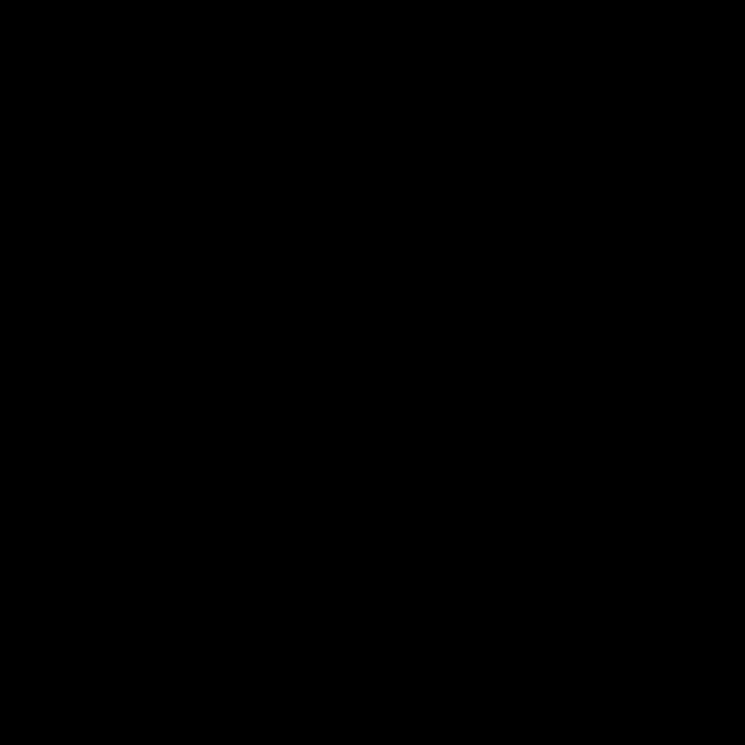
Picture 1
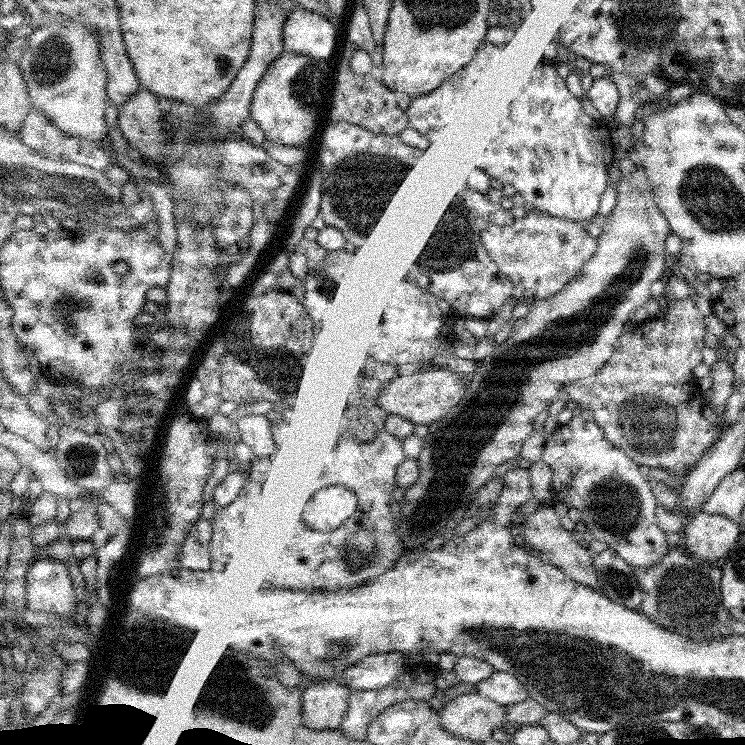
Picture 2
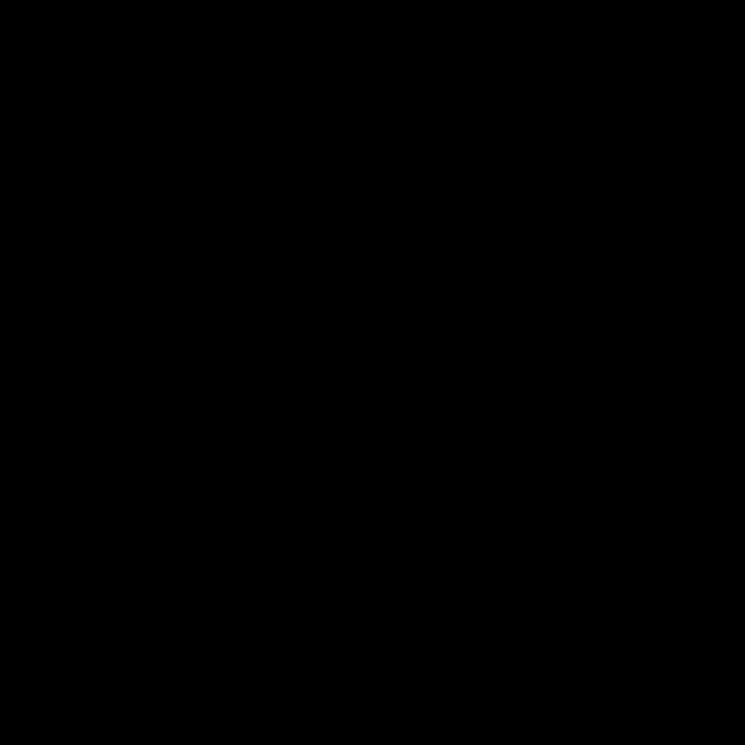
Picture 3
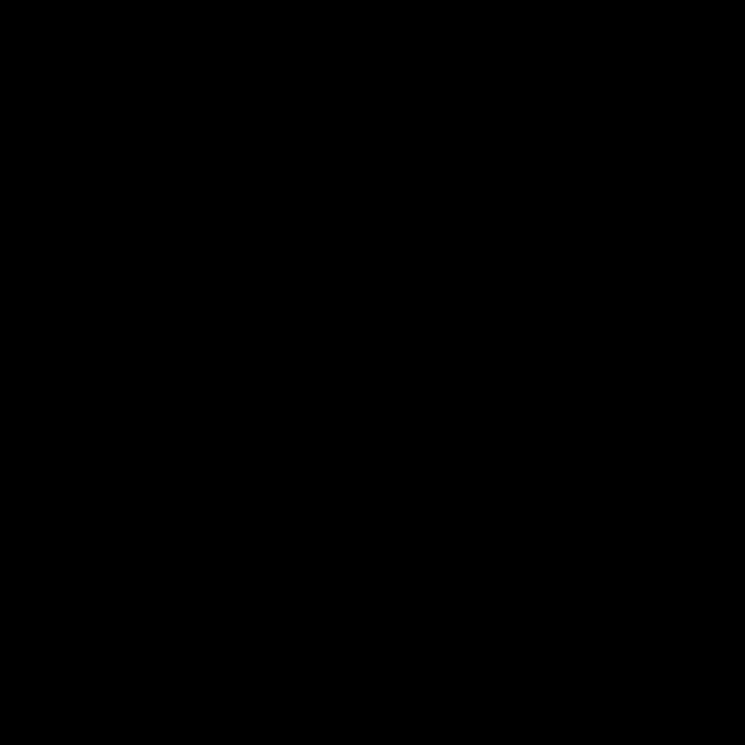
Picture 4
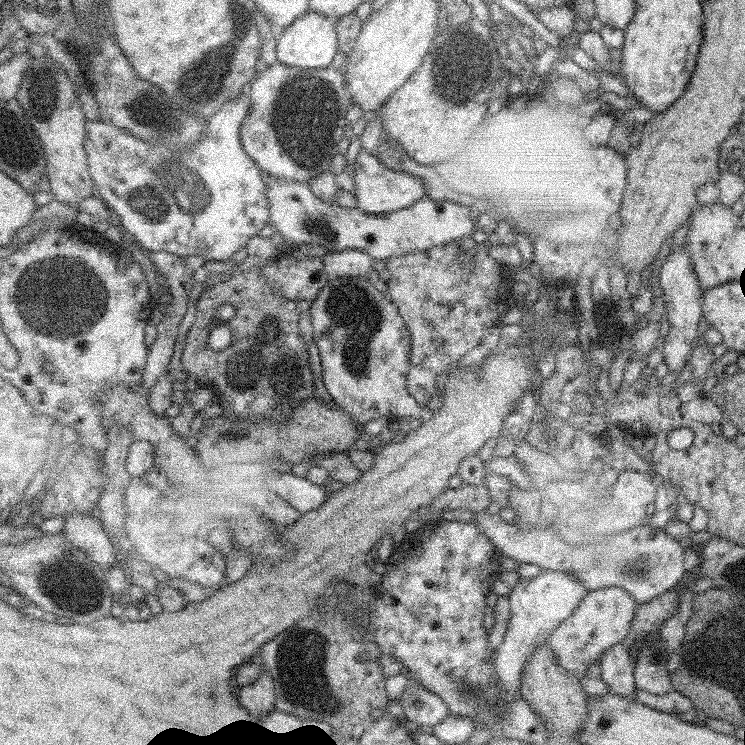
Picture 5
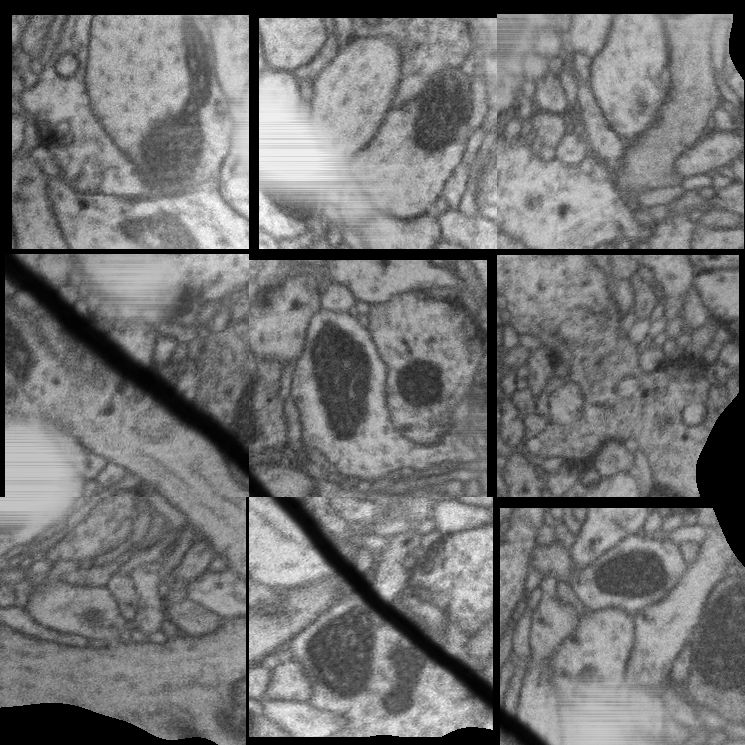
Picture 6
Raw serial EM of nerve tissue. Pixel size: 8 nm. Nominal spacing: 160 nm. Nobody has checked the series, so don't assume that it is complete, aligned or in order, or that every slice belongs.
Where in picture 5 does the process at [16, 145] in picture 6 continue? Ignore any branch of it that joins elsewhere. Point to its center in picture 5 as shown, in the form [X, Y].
[2, 84]

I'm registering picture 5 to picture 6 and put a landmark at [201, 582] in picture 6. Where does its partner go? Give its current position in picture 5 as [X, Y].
[180, 561]

